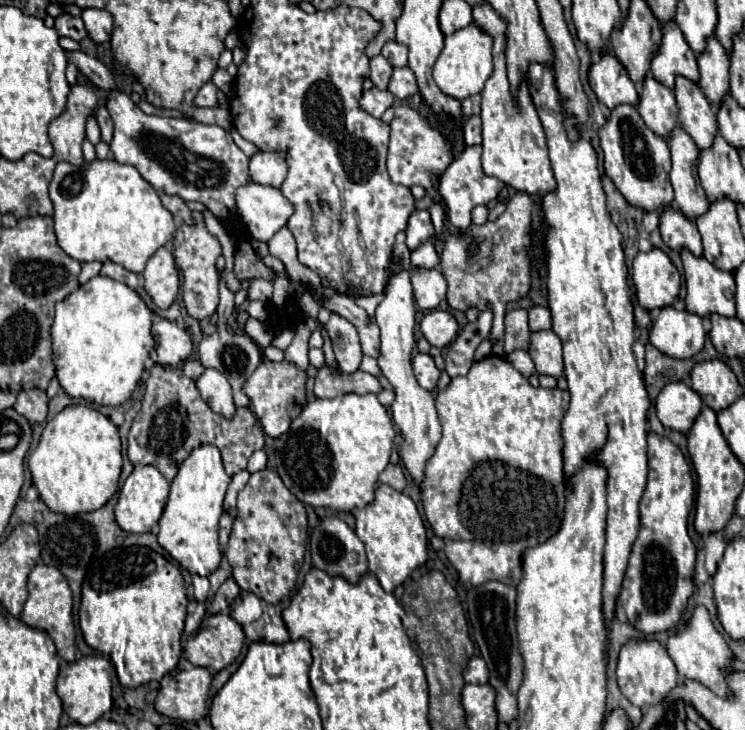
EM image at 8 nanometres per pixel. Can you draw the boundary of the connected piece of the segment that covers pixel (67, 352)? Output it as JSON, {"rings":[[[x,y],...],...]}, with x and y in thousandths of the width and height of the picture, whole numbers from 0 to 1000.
{"rings":[[[129,378],[121,386],[110,389],[105,397],[75,416],[75,433],[70,444],[70,477],[75,518],[81,521],[81,529],[99,545],[115,545],[140,556],[158,556],[169,551],[183,534],[193,510],[193,496],[209,471],[201,447],[204,425],[196,419],[191,405],[166,386],[150,384],[145,378]]]}

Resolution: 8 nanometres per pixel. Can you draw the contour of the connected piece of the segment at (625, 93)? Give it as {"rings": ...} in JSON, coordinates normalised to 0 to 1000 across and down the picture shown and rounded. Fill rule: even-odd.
{"rings":[[[819,71],[808,74],[803,85],[792,90],[792,115],[803,137],[813,142],[816,151],[824,151],[832,142],[856,142],[856,123],[851,112]]]}

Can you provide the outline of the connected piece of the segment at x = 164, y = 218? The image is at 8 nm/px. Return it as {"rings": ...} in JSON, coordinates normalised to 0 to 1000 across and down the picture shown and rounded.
{"rings":[[[126,219],[110,227],[81,222],[67,249],[72,312],[81,340],[105,359],[156,359],[188,375],[204,348],[236,318],[234,296],[217,282],[212,263],[180,227],[156,219]]]}

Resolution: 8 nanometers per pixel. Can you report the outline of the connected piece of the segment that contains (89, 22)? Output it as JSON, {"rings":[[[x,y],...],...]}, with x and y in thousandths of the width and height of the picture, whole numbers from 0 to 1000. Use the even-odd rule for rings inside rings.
{"rings":[[[115,11],[110,16],[110,27],[113,27],[118,49],[129,60],[148,55],[148,47],[150,47],[150,19],[148,16],[132,14],[132,11]]]}

